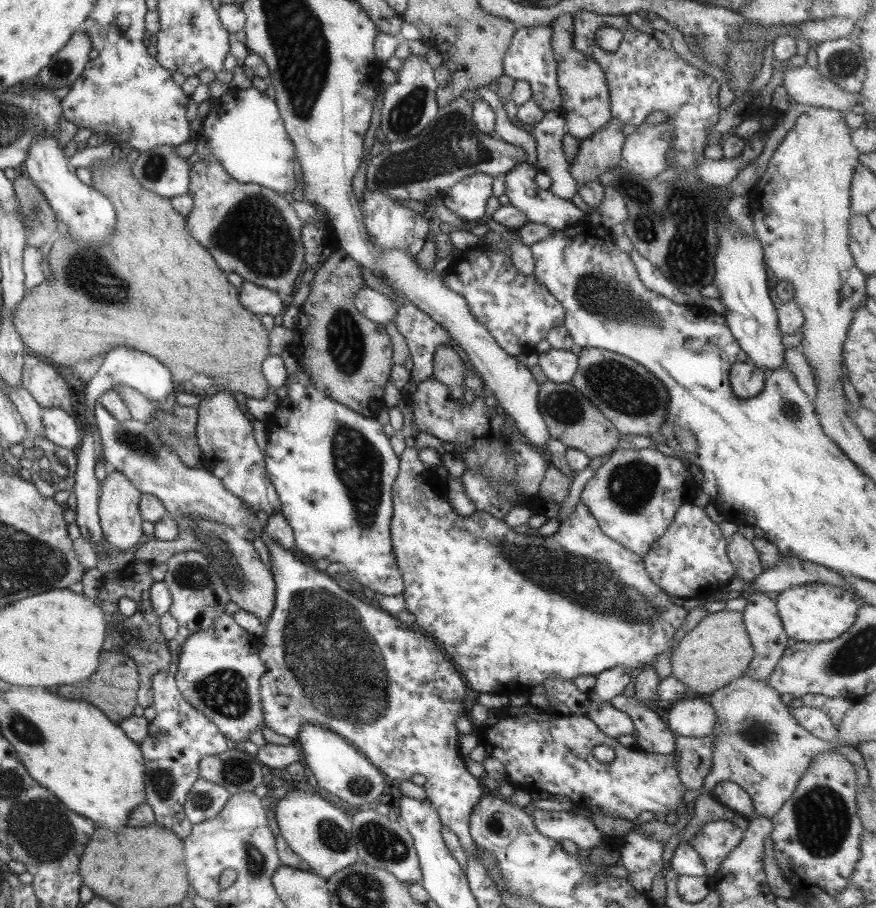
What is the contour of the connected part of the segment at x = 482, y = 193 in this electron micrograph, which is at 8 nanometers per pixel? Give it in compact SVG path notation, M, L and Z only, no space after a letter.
M474 174L460 180L439 198L446 208L470 223L481 222L486 212L488 198L492 196L493 178L488 174Z

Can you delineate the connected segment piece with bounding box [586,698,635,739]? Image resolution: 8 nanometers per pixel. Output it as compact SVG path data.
M592 699L587 710L587 718L592 720L598 729L613 739L626 736L635 731L634 722L621 710L597 699Z

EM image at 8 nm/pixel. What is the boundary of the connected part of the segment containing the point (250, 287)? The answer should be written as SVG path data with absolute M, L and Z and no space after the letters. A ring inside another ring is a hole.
M244 280L239 288L240 303L250 312L260 315L278 316L286 309L284 298L277 292L256 286L256 284Z

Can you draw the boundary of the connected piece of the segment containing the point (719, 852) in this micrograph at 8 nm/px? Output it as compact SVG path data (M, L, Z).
M719 819L707 822L689 840L704 862L706 876L710 877L720 869L730 851L740 844L744 833L734 822Z

